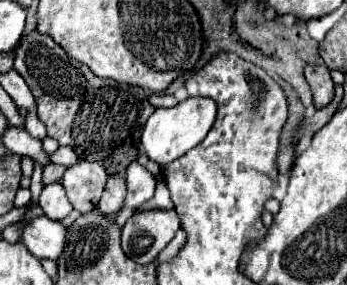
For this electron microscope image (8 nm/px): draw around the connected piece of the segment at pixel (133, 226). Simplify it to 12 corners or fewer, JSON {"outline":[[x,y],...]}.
{"outline":[[141,211],[121,227],[121,249],[153,263],[179,231],[175,211]]}

